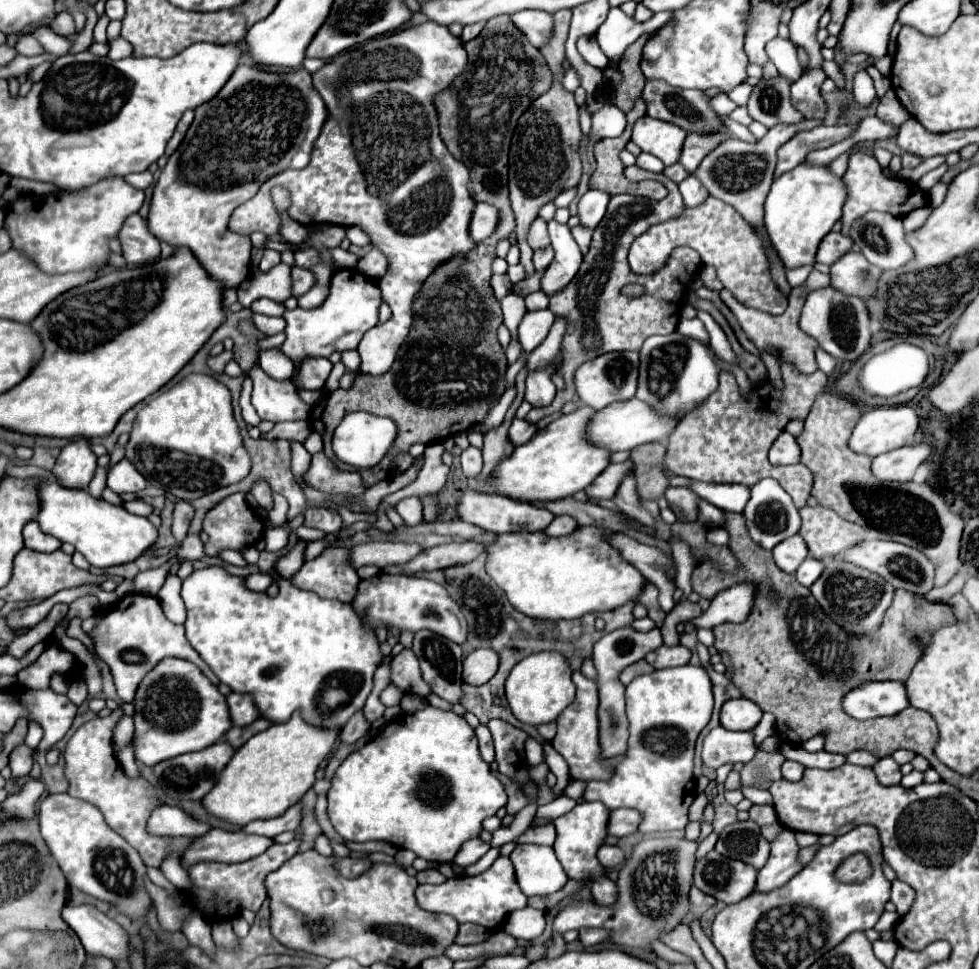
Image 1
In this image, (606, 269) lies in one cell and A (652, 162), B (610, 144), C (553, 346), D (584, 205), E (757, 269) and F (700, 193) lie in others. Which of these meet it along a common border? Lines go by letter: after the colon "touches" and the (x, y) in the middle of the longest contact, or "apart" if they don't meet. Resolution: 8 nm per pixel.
A: touches (646, 169)
B: touches (627, 178)
C: touches (566, 326)
D: touches (604, 213)
E: touches (669, 254)
F: touches (681, 195)

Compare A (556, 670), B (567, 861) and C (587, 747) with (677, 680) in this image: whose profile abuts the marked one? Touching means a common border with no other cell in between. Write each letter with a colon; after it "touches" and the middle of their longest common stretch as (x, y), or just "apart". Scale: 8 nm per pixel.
A: apart
B: touches (601, 803)
C: touches (601, 779)

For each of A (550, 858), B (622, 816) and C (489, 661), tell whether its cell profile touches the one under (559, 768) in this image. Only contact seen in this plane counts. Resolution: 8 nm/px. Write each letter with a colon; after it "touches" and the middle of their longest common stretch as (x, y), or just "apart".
A: apart
B: apart
C: apart

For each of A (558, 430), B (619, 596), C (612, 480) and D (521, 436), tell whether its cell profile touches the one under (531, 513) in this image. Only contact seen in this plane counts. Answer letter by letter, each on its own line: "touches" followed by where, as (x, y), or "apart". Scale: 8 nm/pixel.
A: touches (500, 496)
B: touches (520, 532)
C: apart
D: apart

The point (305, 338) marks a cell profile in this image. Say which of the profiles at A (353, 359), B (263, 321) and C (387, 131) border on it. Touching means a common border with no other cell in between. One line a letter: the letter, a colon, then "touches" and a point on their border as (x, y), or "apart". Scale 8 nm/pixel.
A: touches (349, 349)
B: touches (285, 322)
C: touches (365, 332)

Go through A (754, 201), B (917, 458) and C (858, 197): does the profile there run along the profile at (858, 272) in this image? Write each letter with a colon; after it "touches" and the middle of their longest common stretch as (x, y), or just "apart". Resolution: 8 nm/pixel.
A: apart
B: apart
C: apart

